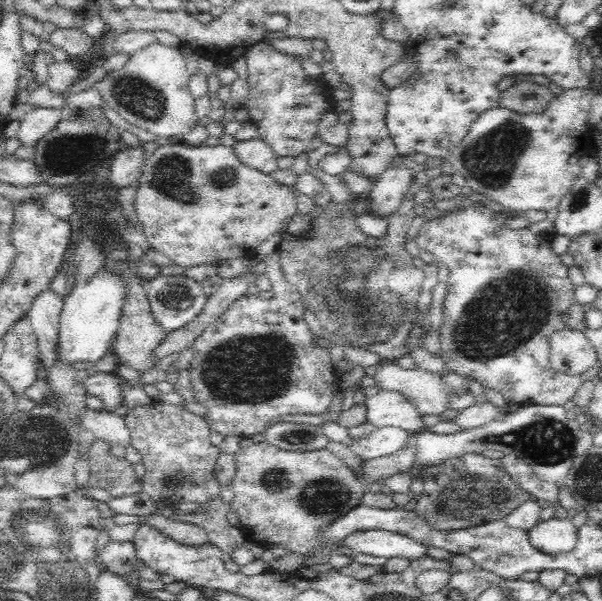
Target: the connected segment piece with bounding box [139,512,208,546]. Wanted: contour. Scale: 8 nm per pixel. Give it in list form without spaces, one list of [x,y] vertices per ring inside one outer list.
[[[150,514],[145,518],[141,518],[139,522],[152,523],[154,527],[158,527],[164,533],[176,539],[179,543],[184,543],[186,546],[201,545],[207,542],[208,537],[206,531],[199,526],[173,521],[160,514]]]

